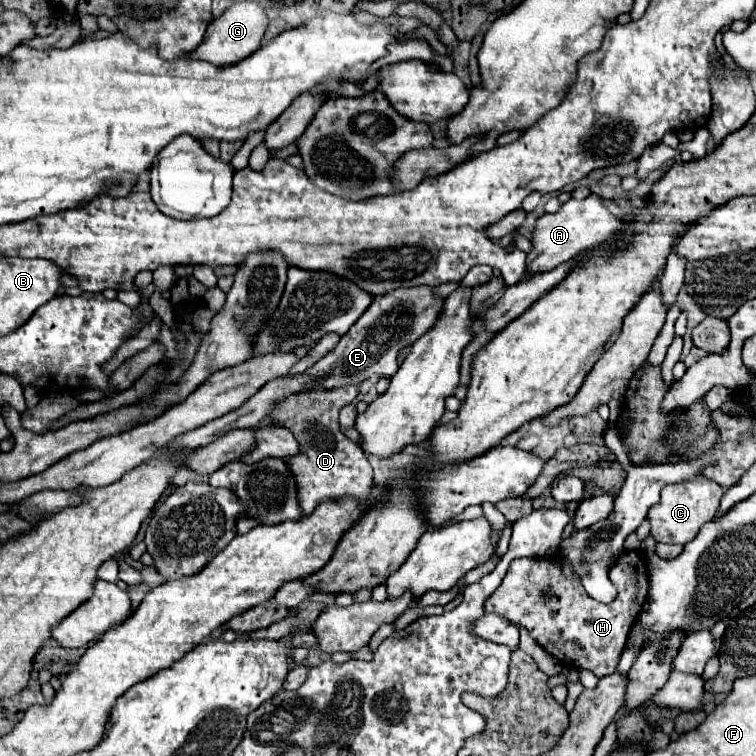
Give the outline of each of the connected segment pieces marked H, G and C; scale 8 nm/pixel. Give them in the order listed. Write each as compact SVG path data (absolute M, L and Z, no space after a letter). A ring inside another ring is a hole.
M624 550L610 566L608 576L618 588L618 598L610 604L600 604L586 594L562 554L554 554L552 558L516 558L502 584L486 598L484 610L528 630L528 634L560 662L580 670L586 668L598 678L604 678L616 670L630 628L646 600L649 589L646 554L642 550Z
M236 2L220 18L212 20L202 44L190 54L190 58L202 58L204 62L210 62L214 66L232 66L234 62L240 62L242 58L248 58L250 54L254 54L254 50L258 50L260 40L266 32L266 24L266 14L256 2Z
M706 476L690 478L686 482L680 482L678 486L666 486L662 490L662 500L658 506L652 506L648 512L648 520L652 524L652 536L656 542L670 542L670 544L686 544L690 542L702 524L710 522L718 512L718 502L724 494L724 488L716 482L708 480Z

